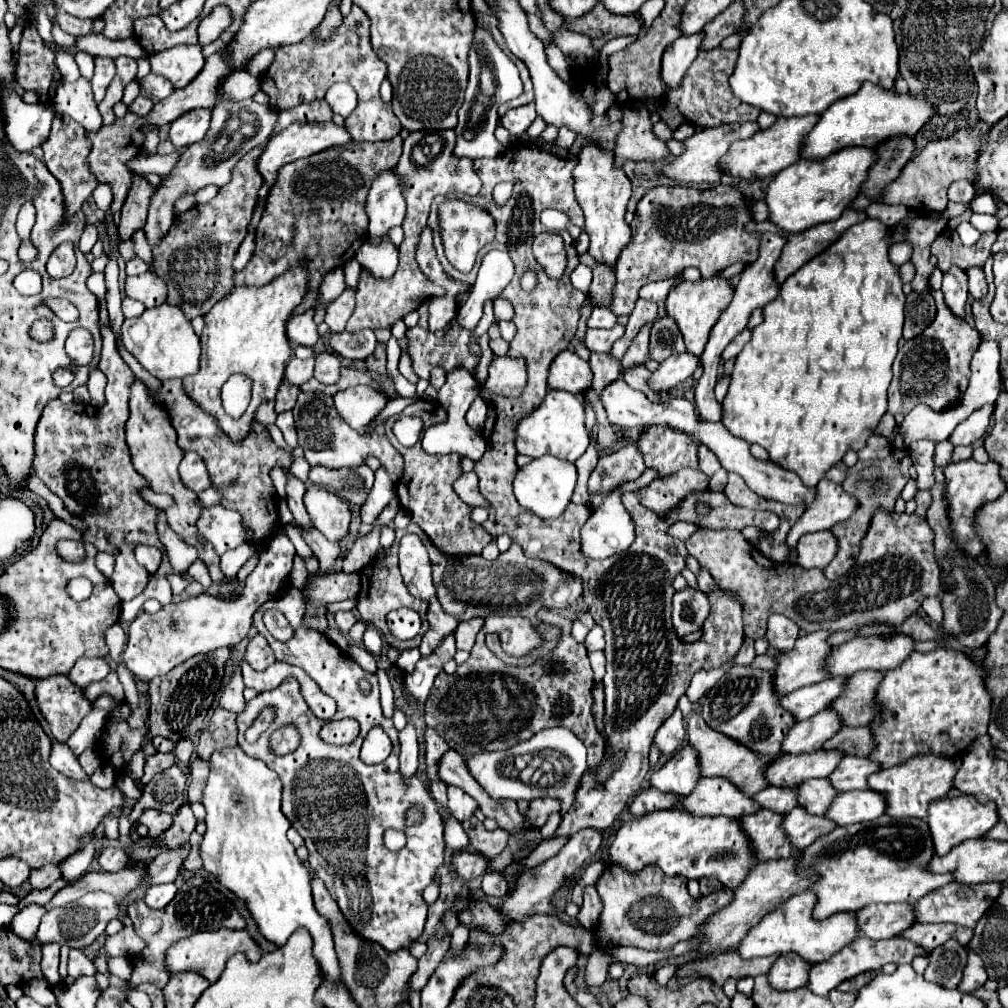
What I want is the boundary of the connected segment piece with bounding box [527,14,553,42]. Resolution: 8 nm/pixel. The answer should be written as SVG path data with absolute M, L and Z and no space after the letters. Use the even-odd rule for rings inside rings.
M527 14L527 20L529 20L529 28L531 28L531 32L539 38L539 40L543 40L543 42L547 42L547 40L553 40L553 36L551 36L551 32L543 26L543 22L537 18L537 16L533 16L533 14Z

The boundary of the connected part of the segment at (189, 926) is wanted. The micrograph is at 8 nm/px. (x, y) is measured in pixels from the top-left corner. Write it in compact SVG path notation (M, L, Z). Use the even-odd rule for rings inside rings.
M193 874L189 880L185 880L179 892L175 894L175 898L163 910L153 910L145 902L135 902L131 904L131 910L127 914L133 920L135 932L147 942L147 948L141 952L141 958L131 958L133 976L129 982L135 986L143 982L153 982L157 988L163 988L167 984L169 972L167 972L165 956L169 946L175 944L177 940L193 936L195 932L201 932L201 930L217 930L217 928L245 930L247 926L243 914L233 906L233 902L227 900L227 896L219 892L201 874Z

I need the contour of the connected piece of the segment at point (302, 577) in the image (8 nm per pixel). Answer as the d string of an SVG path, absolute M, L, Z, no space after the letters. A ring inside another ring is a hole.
M295 555L293 568L290 574L292 585L302 591L306 586L307 576L308 573L304 560L299 555Z

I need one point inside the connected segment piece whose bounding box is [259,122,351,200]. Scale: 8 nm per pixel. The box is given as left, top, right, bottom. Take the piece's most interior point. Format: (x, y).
(299, 140)

